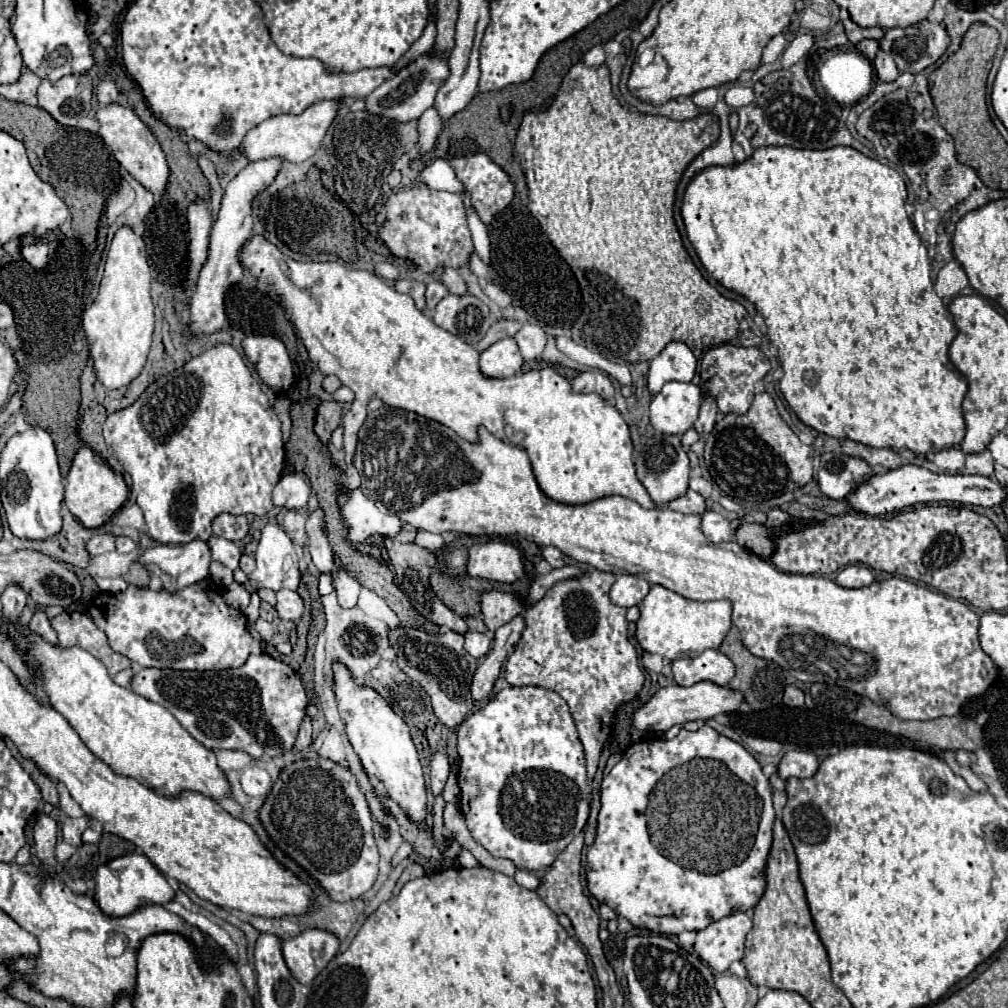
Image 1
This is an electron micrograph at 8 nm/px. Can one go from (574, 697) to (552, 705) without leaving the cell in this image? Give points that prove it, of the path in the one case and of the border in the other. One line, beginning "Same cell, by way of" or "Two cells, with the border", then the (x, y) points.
Two cells, with the border (510, 686), (541, 686), (560, 695), (560, 698), (563, 698), (564, 702), (569, 706), (569, 711), (575, 722), (584, 752)

